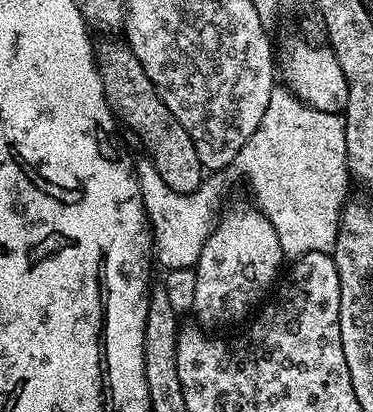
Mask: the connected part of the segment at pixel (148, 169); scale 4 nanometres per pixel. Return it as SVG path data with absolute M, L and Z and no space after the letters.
M149 158L139 159L136 164L138 174L138 185L140 186L140 194L142 201L146 207L146 216L150 219L150 231L152 233L152 252L158 260L166 268L186 268L193 269L200 258L200 250L204 250L204 242L212 234L218 217L223 211L224 203L222 199L226 196L226 175L222 170L215 171L213 174L205 177L202 187L197 188L192 194L180 194L176 190L172 190L172 186L168 186L168 182L164 182L164 178L160 178L160 174L154 168L154 161Z

